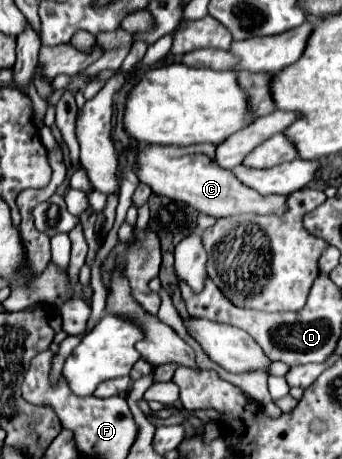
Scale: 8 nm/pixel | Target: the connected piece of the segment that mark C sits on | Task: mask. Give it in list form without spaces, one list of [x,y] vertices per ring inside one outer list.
[[[142,145],[138,157],[138,179],[148,183],[154,193],[166,195],[174,201],[188,203],[200,213],[212,217],[228,217],[234,213],[284,213],[286,197],[260,195],[254,189],[246,187],[230,169],[222,169],[214,161],[214,145],[192,145],[192,147],[174,147],[174,145]]]

